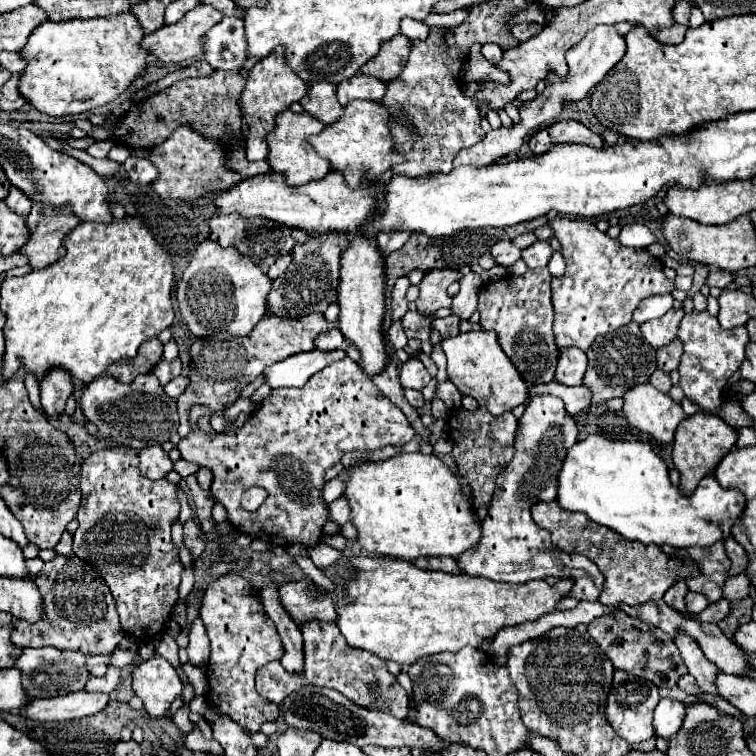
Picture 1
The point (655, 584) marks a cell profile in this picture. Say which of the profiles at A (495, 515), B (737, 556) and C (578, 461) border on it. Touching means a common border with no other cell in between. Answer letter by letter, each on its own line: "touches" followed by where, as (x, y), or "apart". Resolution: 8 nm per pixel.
A: touches (563, 550)
B: apart
C: touches (596, 523)

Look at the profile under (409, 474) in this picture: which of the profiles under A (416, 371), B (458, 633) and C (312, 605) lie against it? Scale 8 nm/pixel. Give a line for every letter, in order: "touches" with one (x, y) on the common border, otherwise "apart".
A: apart
B: touches (403, 559)
C: apart

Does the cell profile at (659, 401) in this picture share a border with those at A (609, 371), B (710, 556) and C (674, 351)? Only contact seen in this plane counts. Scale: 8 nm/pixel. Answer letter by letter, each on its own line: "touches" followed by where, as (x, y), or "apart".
A: touches (634, 386)
B: apart
C: apart

